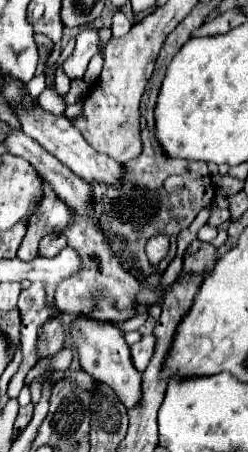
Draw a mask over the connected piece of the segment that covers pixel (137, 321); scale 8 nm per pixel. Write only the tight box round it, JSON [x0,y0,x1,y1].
[114,311,149,333]

